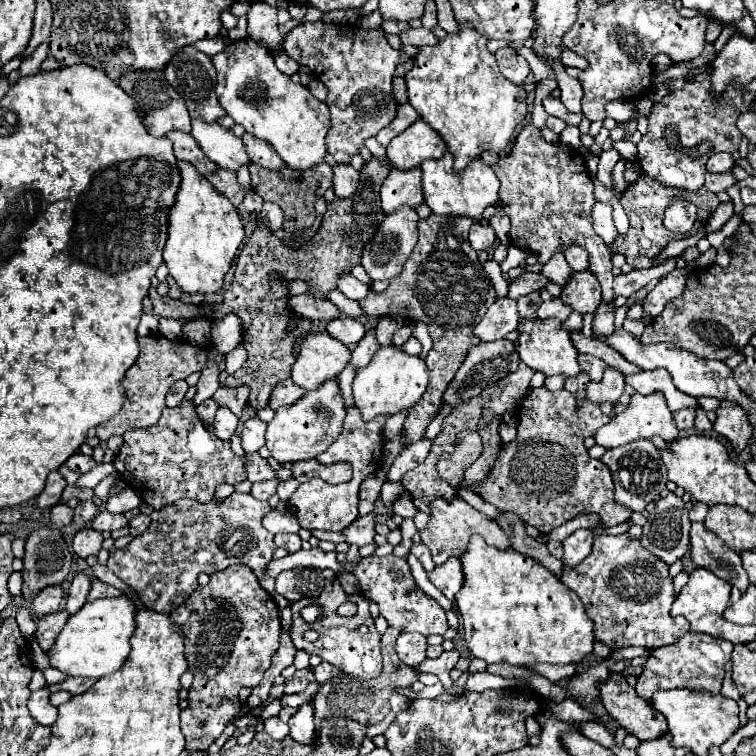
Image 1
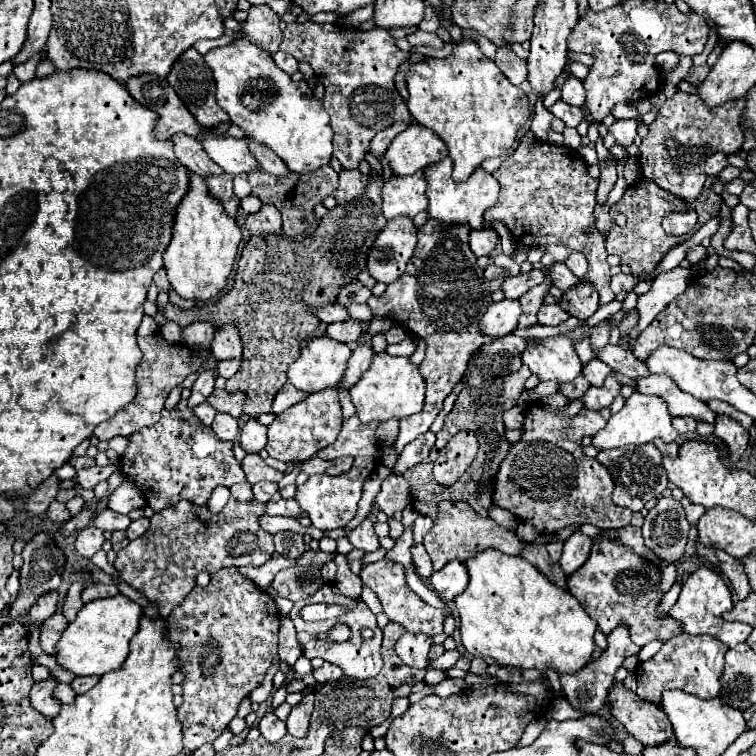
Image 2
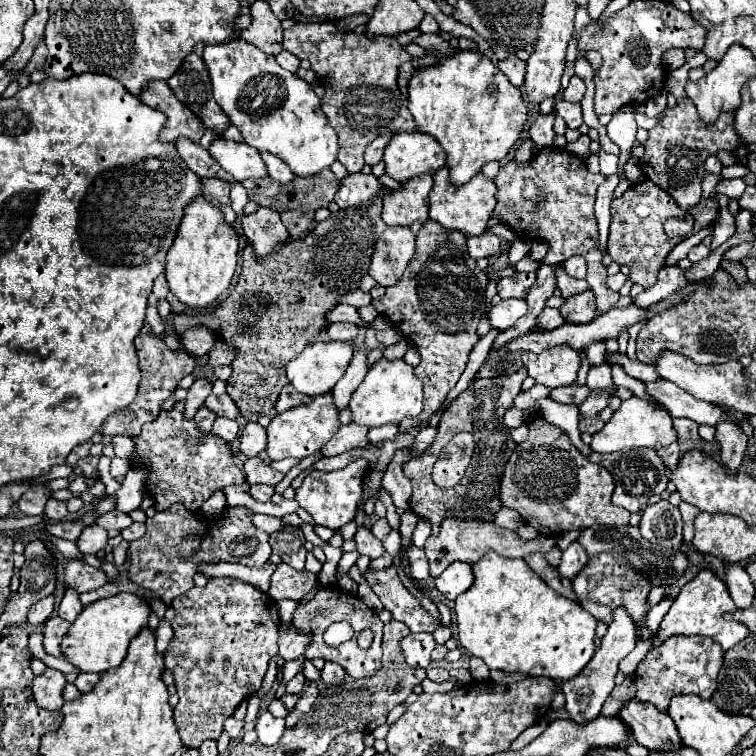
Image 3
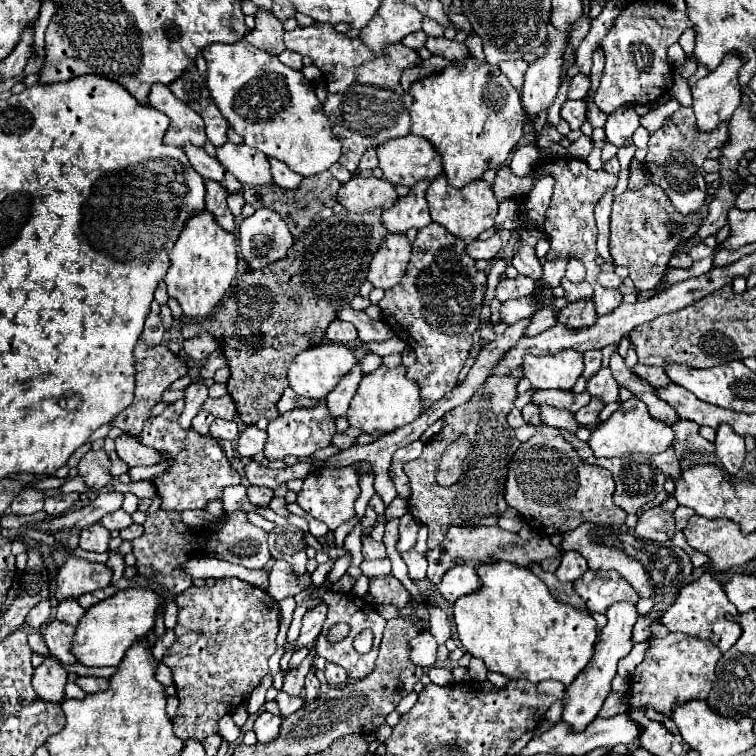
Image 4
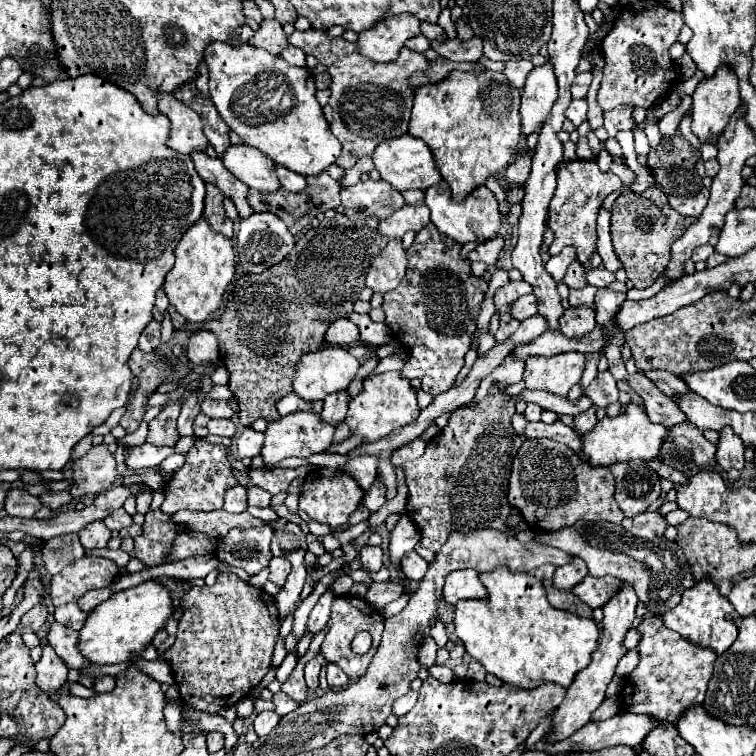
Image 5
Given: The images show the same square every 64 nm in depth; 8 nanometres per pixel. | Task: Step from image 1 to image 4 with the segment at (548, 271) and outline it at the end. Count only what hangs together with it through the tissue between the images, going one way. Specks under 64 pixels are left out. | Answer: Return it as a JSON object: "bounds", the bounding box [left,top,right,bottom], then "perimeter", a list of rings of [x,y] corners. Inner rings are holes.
{"bounds":[560,278,592,302],"perimeter":[[[566,278],[560,280],[560,286],[564,288],[564,298],[568,302],[574,302],[574,300],[582,300],[582,298],[590,298],[592,296],[592,286],[588,282],[570,282]]]}

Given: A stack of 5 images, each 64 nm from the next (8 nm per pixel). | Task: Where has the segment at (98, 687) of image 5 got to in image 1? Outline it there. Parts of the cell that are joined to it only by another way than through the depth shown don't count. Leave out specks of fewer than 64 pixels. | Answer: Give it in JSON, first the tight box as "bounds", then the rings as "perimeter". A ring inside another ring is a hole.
{"bounds":[48,676,96,694],"perimeter":[[[68,676],[68,678],[64,678],[62,682],[48,686],[48,690],[50,690],[50,692],[66,690],[66,692],[70,692],[70,694],[82,694],[82,692],[86,692],[94,682],[96,682],[96,680],[92,680],[92,678],[70,678],[70,676]]]}

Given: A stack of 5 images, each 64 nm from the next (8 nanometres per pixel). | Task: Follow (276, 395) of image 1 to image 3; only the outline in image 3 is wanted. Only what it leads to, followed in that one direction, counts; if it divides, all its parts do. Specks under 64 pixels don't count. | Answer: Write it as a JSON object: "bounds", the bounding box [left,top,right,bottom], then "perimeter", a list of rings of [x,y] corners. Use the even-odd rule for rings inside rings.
{"bounds":[276,384,310,412],"perimeter":[[[290,384],[288,386],[284,386],[282,388],[282,392],[280,392],[280,396],[278,396],[278,402],[276,402],[276,412],[284,412],[284,410],[288,410],[288,408],[294,408],[294,406],[300,406],[300,404],[308,404],[308,400],[310,400],[310,396],[304,396],[304,394],[300,394],[300,392],[296,392]]]}

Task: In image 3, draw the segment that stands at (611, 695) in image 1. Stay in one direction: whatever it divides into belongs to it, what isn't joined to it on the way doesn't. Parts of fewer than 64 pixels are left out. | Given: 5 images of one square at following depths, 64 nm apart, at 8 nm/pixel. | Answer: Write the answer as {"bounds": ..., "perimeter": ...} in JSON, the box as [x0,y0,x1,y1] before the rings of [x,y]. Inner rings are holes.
{"bounds":[618,698,682,750],"perimeter":[[[636,698],[628,700],[620,708],[618,718],[628,726],[634,740],[648,750],[674,750],[682,746],[672,718],[648,702],[638,702]]]}

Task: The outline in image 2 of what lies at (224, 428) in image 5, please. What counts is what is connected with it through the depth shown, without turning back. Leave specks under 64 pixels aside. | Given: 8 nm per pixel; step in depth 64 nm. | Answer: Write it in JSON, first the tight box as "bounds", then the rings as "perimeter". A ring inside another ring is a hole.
{"bounds":[212,412,238,442],"perimeter":[[[218,412],[214,422],[212,422],[212,430],[216,432],[216,436],[220,440],[230,440],[230,442],[236,442],[238,438],[238,422],[234,416],[230,414],[222,414]]]}

